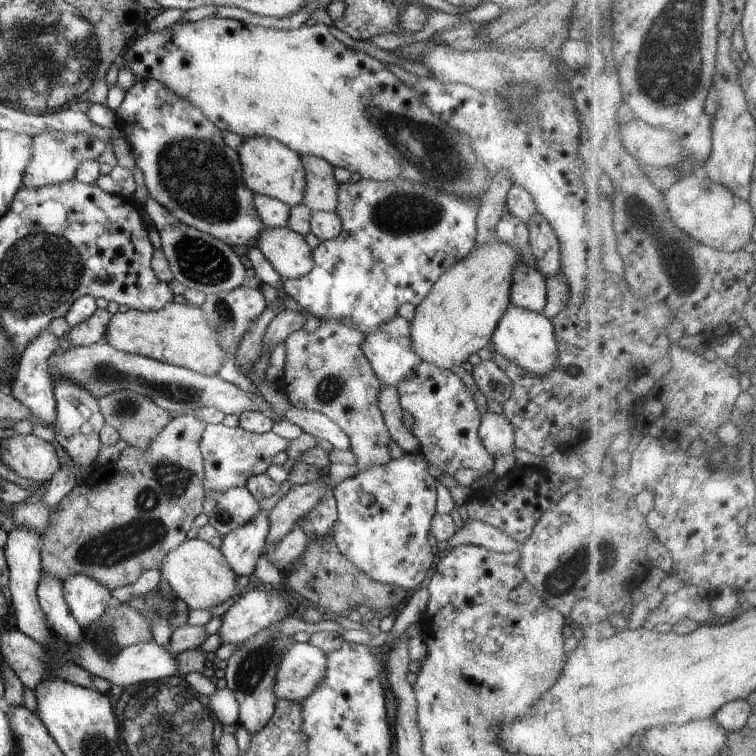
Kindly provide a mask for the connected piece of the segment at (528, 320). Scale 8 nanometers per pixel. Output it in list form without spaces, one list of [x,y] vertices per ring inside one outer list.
[[[510,304],[506,314],[498,320],[498,326],[490,338],[489,346],[492,346],[500,356],[504,356],[516,366],[536,376],[546,376],[560,366],[558,364],[558,343],[551,319],[542,316],[541,313],[518,308],[514,304]]]

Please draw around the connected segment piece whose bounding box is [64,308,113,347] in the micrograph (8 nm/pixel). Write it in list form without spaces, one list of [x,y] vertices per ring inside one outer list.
[[[97,308],[90,318],[73,326],[64,337],[74,347],[90,346],[94,343],[103,342],[112,315],[107,309]]]

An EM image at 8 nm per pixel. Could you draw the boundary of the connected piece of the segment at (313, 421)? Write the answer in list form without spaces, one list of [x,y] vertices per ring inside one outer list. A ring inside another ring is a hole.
[[[290,407],[282,414],[282,421],[292,422],[300,426],[304,433],[328,441],[336,450],[352,450],[349,438],[323,414]]]

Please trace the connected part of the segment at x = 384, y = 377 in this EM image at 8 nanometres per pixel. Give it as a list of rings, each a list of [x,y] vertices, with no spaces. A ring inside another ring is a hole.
[[[401,315],[392,318],[388,324],[384,324],[380,330],[374,330],[370,334],[364,334],[364,344],[362,352],[366,355],[372,370],[379,377],[381,384],[386,386],[398,386],[414,368],[420,364],[420,356],[412,348],[412,338],[410,338],[410,321],[404,319]]]

